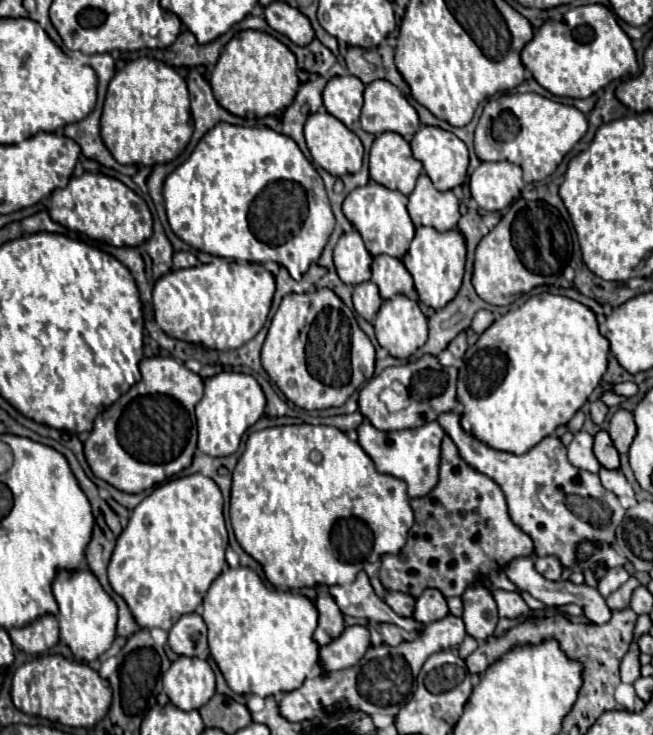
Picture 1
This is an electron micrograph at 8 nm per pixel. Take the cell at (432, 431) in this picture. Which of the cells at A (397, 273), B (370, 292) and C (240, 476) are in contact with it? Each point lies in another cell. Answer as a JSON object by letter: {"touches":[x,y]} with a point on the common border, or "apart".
{"A":"apart","B":"apart","C":{"touches":[383,472]}}

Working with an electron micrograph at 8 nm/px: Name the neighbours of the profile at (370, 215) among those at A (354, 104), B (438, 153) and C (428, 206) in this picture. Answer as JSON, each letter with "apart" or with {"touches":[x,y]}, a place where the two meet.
{"A":"apart","B":"apart","C":{"touches":[409,213]}}

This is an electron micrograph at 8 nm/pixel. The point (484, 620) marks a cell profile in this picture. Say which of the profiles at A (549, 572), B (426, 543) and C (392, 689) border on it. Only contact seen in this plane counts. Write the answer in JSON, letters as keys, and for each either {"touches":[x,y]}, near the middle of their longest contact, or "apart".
{"A":"apart","B":{"touches":[469,586]},"C":{"touches":[464,624]}}

